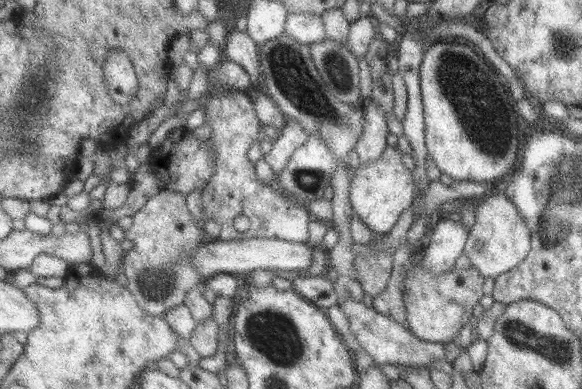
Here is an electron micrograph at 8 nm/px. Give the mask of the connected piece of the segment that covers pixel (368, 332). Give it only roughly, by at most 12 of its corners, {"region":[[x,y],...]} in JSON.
{"region":[[337,301],[362,351],[380,366],[447,359],[424,341],[362,301]]}

